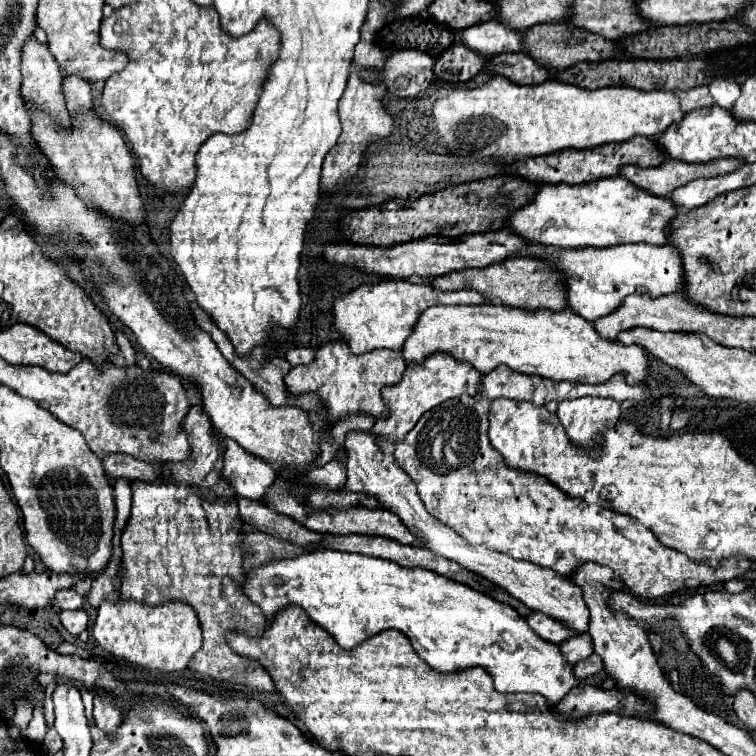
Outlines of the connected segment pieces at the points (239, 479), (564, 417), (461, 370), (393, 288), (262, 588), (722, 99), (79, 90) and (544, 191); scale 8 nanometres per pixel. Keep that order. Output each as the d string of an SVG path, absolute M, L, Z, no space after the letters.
M221 438L221 442L225 444L223 478L229 480L229 484L235 488L235 492L241 498L261 500L265 496L267 488L277 478L275 468L255 456L245 454L243 448L237 446L233 440Z
M583 396L583 398L575 398L575 400L563 400L559 402L557 408L557 416L569 436L569 440L577 446L593 446L595 440L601 440L601 434L609 428L615 426L619 416L621 416L621 406L611 400L611 398L593 398L593 396Z
M435 352L425 358L421 364L407 366L401 382L393 386L383 388L383 400L387 406L387 418L379 418L373 426L375 436L385 436L391 442L403 440L405 434L413 428L413 424L419 420L419 416L437 404L457 398L461 394L475 396L481 388L481 372L475 370L471 364L457 360L455 356L449 356L447 352Z
M385 280L373 286L359 286L347 296L335 298L335 328L349 342L351 350L357 354L387 348L387 350L403 350L405 340L413 332L423 310L435 304L485 304L487 298L475 290L457 290L443 292L435 290L427 284L415 284L409 280Z
M321 550L291 560L273 560L263 568L253 570L253 574L247 576L243 588L267 618L289 604L301 606L315 624L325 628L339 642L343 650L353 650L365 638L371 638L381 630L395 628L411 640L415 652L435 672L443 674L481 666L491 674L493 686L501 694L543 694L547 698L547 706L555 708L569 694L569 690L579 684L579 680L573 676L573 666L565 660L561 648L539 638L529 628L527 620L517 614L517 610L465 584L457 584L445 576L437 576L435 572L429 572L425 568L401 568L399 564L393 564L389 560L373 560L371 556Z
M731 78L713 80L713 84L709 84L709 90L711 90L715 104L725 110L729 110L735 104L735 100L739 98L739 84L735 84L735 80L731 80Z
M79 76L63 78L63 94L65 94L67 110L73 118L79 118L85 112L95 112L91 102L91 86Z
M623 176L597 180L593 184L543 184L537 202L513 214L509 228L529 242L555 248L607 248L629 242L663 246L669 240L669 226L677 216L671 198L653 196Z

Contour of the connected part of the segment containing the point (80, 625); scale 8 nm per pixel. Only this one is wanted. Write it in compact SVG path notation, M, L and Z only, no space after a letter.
M65 610L65 612L61 612L61 622L69 634L79 636L87 628L89 618L87 618L85 610Z

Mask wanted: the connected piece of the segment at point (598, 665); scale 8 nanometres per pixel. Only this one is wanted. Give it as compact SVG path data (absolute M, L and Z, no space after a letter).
M593 654L593 656L589 656L589 660L581 660L581 662L575 664L575 676L583 680L583 678L587 678L587 676L597 674L601 668L603 668L603 660L601 660L601 656Z

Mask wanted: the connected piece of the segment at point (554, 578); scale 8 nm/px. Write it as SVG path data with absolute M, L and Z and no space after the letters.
M347 432L343 446L349 454L347 488L353 492L365 492L369 496L377 496L381 504L385 504L387 510L397 514L415 536L421 536L421 540L425 540L425 548L429 548L431 552L437 552L439 556L445 556L447 560L455 560L457 564L469 568L471 572L487 578L489 582L507 590L513 598L521 600L527 608L535 612L543 612L555 620L561 620L573 632L577 634L587 632L589 610L587 610L587 604L583 602L581 588L571 578L559 576L551 568L541 568L537 564L513 560L485 546L471 546L467 544L467 540L457 536L457 532L453 532L451 528L445 528L445 524L441 524L437 518L425 512L425 506L421 504L421 498L417 496L417 488L413 488L413 482L409 480L409 476L405 476L405 472L399 468L399 464L395 462L391 454L383 454L379 450L377 440L371 432Z

